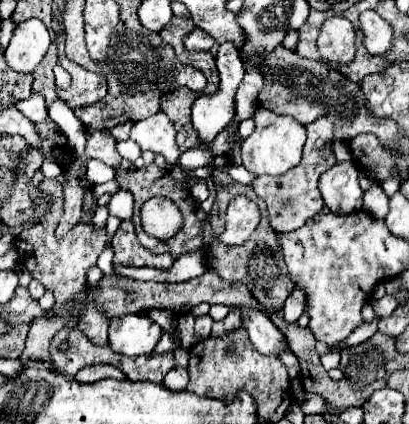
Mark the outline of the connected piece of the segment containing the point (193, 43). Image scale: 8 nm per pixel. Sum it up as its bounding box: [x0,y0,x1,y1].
[185,29,213,51]

